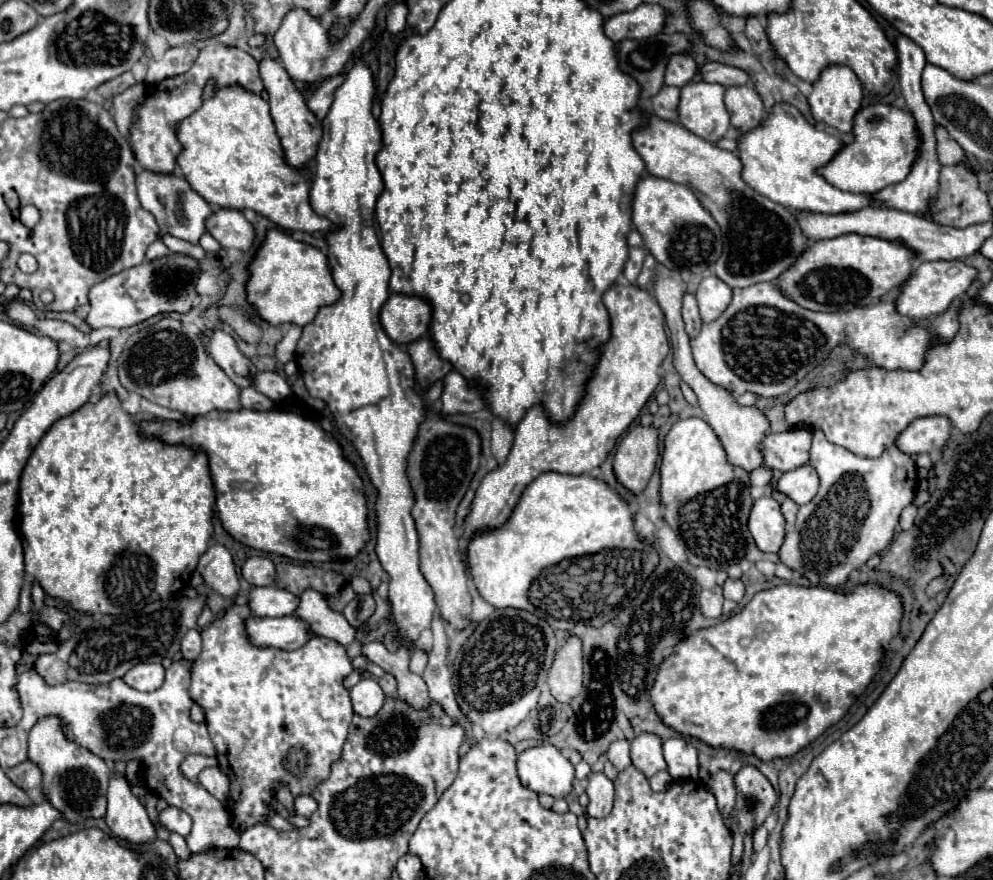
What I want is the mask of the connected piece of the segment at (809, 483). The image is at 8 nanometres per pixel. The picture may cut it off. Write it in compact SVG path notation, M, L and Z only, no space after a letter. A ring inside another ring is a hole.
M802 465L782 475L778 481L778 491L788 495L794 503L806 505L818 491L818 475L810 465Z

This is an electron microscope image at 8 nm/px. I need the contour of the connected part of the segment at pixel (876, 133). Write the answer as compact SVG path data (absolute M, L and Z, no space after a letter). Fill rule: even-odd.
M874 103L856 113L854 119L854 139L850 145L844 145L842 151L820 169L830 185L852 191L852 193L878 193L888 185L904 181L918 159L918 127L914 117L908 111L900 111L892 105Z

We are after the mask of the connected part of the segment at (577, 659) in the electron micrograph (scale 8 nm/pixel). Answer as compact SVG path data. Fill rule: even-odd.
M568 637L548 673L548 687L558 703L570 703L582 689L582 641Z

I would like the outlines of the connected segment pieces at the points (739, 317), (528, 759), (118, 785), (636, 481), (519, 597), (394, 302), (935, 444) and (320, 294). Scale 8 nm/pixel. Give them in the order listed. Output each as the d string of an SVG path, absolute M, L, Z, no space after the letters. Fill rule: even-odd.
M756 283L746 289L734 289L732 303L728 309L710 323L704 323L700 333L690 339L694 361L698 369L716 385L728 389L734 397L740 397L746 391L758 393L760 397L778 397L788 393L796 383L800 383L814 367L822 365L834 347L848 345L852 351L864 355L872 361L872 365L882 369L904 369L904 371L918 371L922 369L926 361L926 351L936 339L940 343L950 343L956 335L960 321L960 305L964 299L956 299L942 315L934 319L904 319L896 311L896 297L880 299L874 305L852 309L848 313L816 313L810 309L804 309L796 305L794 301L788 301L784 293L780 293L780 287L774 283Z
M542 745L518 755L518 775L524 787L560 799L572 791L574 765L554 745Z
M110 773L106 801L108 809L104 819L116 837L130 843L146 843L156 837L154 825L150 823L144 805L132 795L124 775Z
M636 425L618 443L614 455L614 473L632 493L644 491L658 461L658 429Z
M542 473L538 479L534 479L526 491L522 493L516 509L512 511L512 517L506 521L506 525L502 525L500 529L494 529L490 533L480 533L476 535L470 543L468 543L468 575L472 577L478 593L492 603L494 607L514 607L514 609L524 609L530 613L536 613L542 619L554 617L554 619L562 619L562 621L578 621L590 627L600 627L606 625L608 621L616 619L616 615L620 613L620 609L628 607L632 603L632 599L636 597L636 593L640 593L644 581L652 575L652 571L656 569L656 565L660 563L660 555L656 551L656 547L652 543L646 543L644 539L640 539L640 535L634 529L634 517L630 511L630 505L620 497L618 491L614 491L614 487L610 487L606 481L598 479L598 477L590 477L590 475L564 475L564 473Z
M392 293L380 311L386 335L398 345L408 345L428 333L432 321L432 305L416 295Z
M934 415L934 417L920 417L908 425L906 431L896 439L900 451L908 455L930 453L932 449L942 449L952 435L952 423L948 417Z
M270 229L264 245L260 247L256 259L250 263L248 281L248 301L254 305L258 315L270 325L296 323L300 327L314 321L316 313L336 303L342 297L340 289L334 285L328 257L324 251L292 239L280 229Z

